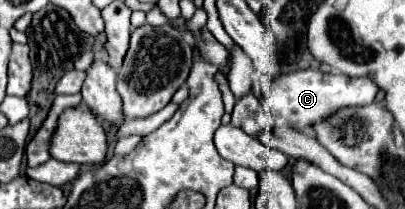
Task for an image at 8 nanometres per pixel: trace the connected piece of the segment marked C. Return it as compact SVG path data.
M307 68L277 76L271 82L269 90L265 90L265 98L259 98L259 102L275 120L283 120L293 130L307 130L313 124L327 120L329 116L333 116L343 108L371 104L375 100L375 94L377 94L377 84L373 84L373 80L351 78L345 74L331 74L331 72Z

